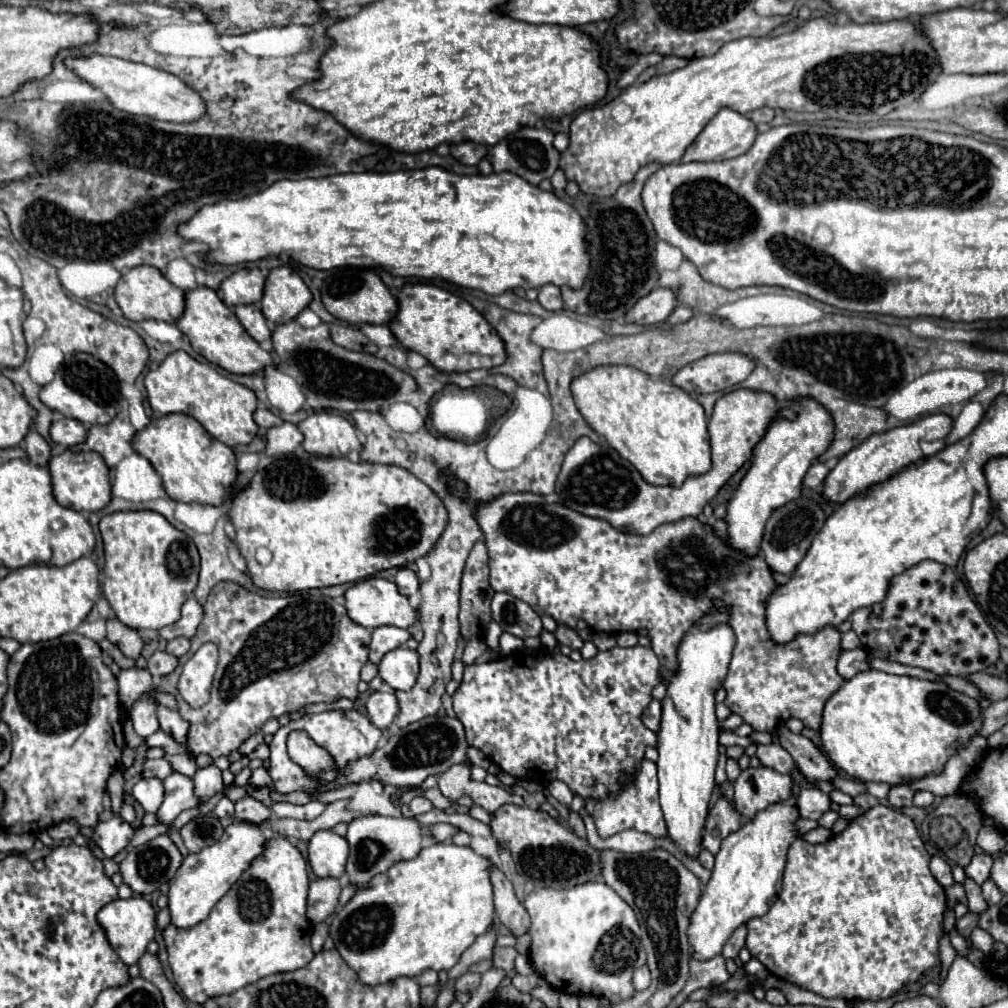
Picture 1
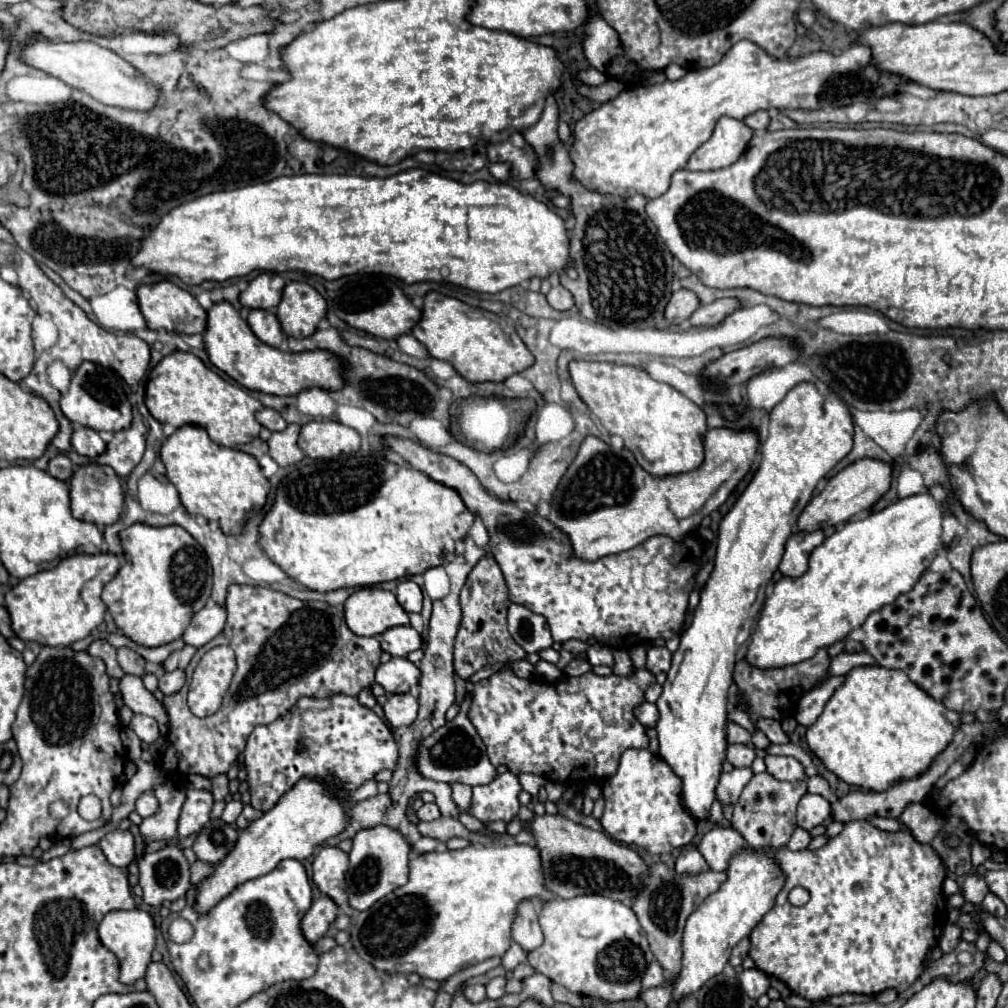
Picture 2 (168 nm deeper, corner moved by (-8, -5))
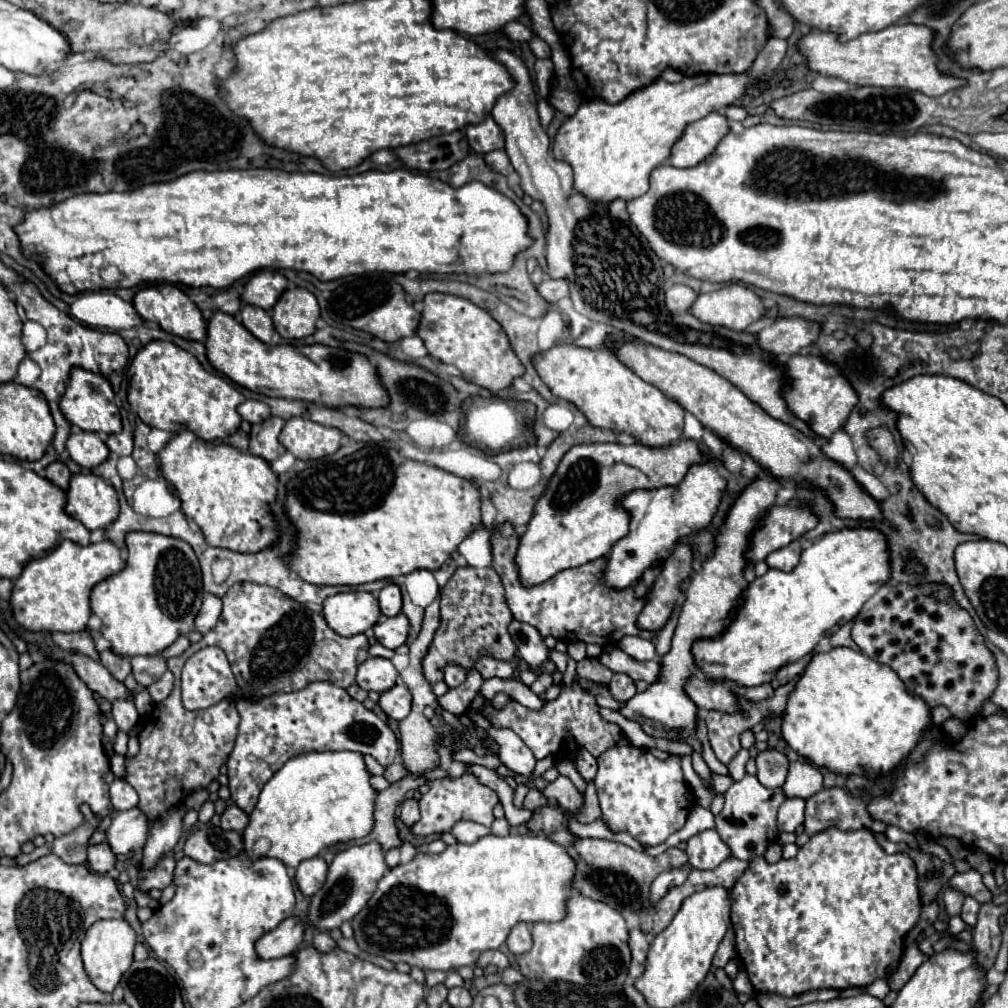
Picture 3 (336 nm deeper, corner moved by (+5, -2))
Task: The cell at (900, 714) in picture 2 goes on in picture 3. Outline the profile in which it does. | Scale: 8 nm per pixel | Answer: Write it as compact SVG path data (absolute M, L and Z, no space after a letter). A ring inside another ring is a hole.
M835 646L829 652L817 652L799 674L795 688L787 698L781 734L799 756L807 758L815 766L841 774L883 776L889 774L917 746L929 722L931 712L927 704L919 696L911 694L889 666L877 664L863 652Z

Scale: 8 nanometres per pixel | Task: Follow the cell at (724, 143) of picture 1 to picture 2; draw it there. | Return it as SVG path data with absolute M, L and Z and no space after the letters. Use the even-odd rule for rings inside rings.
M722 117L716 123L712 137L692 153L688 169L712 171L736 163L744 155L752 135L754 131L744 121Z

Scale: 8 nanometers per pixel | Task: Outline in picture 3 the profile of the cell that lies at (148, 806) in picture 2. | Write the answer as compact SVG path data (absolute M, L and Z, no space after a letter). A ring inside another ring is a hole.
M115 778L109 784L109 794L111 794L111 804L115 810L131 810L139 804L139 796L133 790L131 784L127 784L123 778Z

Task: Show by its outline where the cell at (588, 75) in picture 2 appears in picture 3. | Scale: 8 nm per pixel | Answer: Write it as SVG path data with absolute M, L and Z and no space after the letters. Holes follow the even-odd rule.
M509 22L507 26L501 29L501 32L505 34L511 40L517 42L525 42L531 40L535 36L531 29L520 22Z

